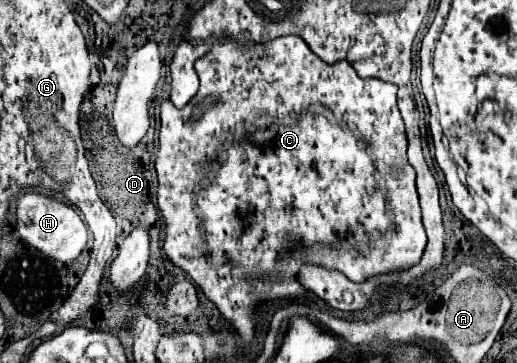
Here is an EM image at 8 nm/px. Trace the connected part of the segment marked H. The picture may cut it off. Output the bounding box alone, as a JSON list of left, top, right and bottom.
[16,192,88,264]

